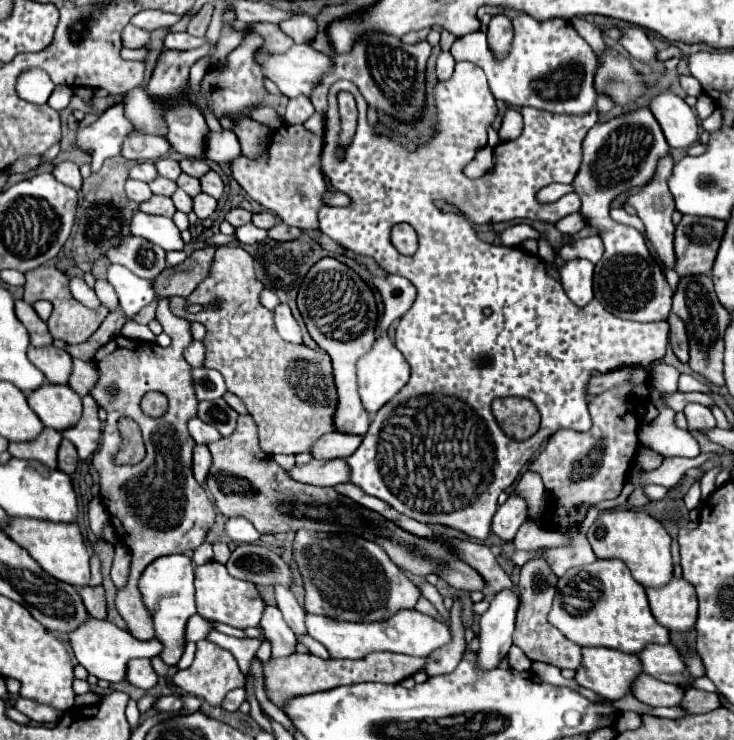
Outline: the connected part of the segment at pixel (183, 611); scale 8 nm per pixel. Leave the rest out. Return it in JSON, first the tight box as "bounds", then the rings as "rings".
{"bounds":[139,554,195,664],"rings":[[[171,554],[171,556],[161,556],[153,560],[141,574],[139,580],[139,590],[145,598],[145,606],[153,614],[153,624],[155,624],[155,636],[163,642],[163,652],[161,658],[165,664],[177,664],[183,648],[185,648],[185,622],[189,616],[193,616],[195,610],[195,596],[193,596],[193,560],[185,554]]]}

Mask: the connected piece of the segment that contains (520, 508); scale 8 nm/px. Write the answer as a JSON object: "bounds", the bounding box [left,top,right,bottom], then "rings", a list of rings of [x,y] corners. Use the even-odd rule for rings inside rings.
{"bounds":[493,492,527,540],"rings":[[[511,492],[507,502],[499,506],[493,516],[493,532],[503,540],[513,540],[519,526],[527,520],[527,500],[517,492]]]}

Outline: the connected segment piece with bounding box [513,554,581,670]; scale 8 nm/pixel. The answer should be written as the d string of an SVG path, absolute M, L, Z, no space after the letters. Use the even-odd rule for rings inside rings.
M543 554L527 560L521 566L521 606L517 612L517 624L513 632L513 644L517 644L531 660L541 660L547 664L553 664L557 668L573 668L577 670L581 666L581 646L573 644L561 630L557 630L549 620L547 614L553 606L555 598L555 586L557 586L557 576L553 574L547 558Z

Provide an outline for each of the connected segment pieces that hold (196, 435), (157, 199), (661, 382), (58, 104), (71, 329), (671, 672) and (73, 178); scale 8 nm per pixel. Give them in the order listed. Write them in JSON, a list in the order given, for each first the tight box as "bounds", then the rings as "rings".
[{"bounds":[189,418,221,444],"rings":[[[193,418],[189,422],[189,432],[197,444],[213,444],[213,442],[221,440],[221,432],[215,426],[211,426],[199,418]]]},{"bounds":[139,196,177,218],"rings":[[[153,196],[149,202],[139,204],[139,210],[145,212],[145,214],[167,216],[167,218],[173,218],[173,214],[177,212],[177,208],[173,206],[171,198],[167,198],[167,196]]]},{"bounds":[649,362,679,392],"rings":[[[661,362],[659,366],[653,366],[649,372],[649,382],[663,392],[677,392],[679,388],[679,370],[671,364]]]},{"bounds":[47,86,73,110],"rings":[[[57,86],[53,90],[53,94],[51,94],[51,98],[47,100],[47,104],[51,108],[55,108],[55,110],[63,110],[69,104],[71,96],[73,96],[73,88],[69,88],[69,86]]]},{"bounds":[23,266,107,344],"rings":[[[39,266],[37,270],[31,270],[25,276],[27,276],[27,284],[25,284],[23,300],[27,304],[33,304],[37,300],[49,300],[53,304],[53,314],[49,318],[51,320],[49,330],[51,330],[53,338],[65,340],[67,344],[81,344],[101,326],[101,320],[105,318],[107,308],[99,306],[97,310],[91,310],[91,308],[83,306],[79,300],[75,300],[73,294],[69,292],[69,278],[63,272],[55,270],[53,266]]]},{"bounds":[639,644,717,692],"rings":[[[673,644],[645,646],[645,650],[639,656],[643,662],[643,672],[663,682],[671,682],[679,686],[693,686],[693,688],[701,688],[707,692],[717,690],[715,684],[707,676],[699,676],[699,678],[689,676],[689,670],[683,662],[683,654]]]},{"bounds":[53,162,81,190],"rings":[[[61,162],[61,164],[57,164],[53,168],[53,176],[59,182],[63,182],[63,184],[75,188],[75,190],[81,190],[81,174],[79,174],[79,168],[73,162]]]}]

